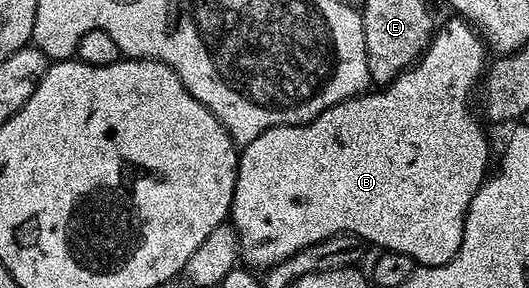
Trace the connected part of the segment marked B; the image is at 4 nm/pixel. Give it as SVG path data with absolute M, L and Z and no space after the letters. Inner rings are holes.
M451 20L446 22L441 29L439 26L433 32L432 42L428 44L427 51L405 73L399 73L390 84L377 88L375 91L365 91L346 99L342 103L322 111L314 120L307 121L304 125L270 127L266 131L262 131L262 135L258 135L256 141L251 141L249 145L245 145L239 150L240 162L236 168L230 224L236 231L239 241L239 256L245 266L271 267L290 259L290 255L302 251L302 247L310 247L310 243L318 243L325 241L327 237L341 235L358 237L369 246L377 245L377 250L380 251L410 255L410 259L420 267L444 265L450 259L454 259L454 255L462 243L462 231L470 207L470 199L474 199L474 195L484 184L489 176L490 168L488 169L488 137L484 134L483 127L480 126L481 118L479 116L476 118L472 114L471 105L472 99L474 101L471 93L477 92L486 72L486 60L484 61L486 46L481 41L480 34L467 21Z

